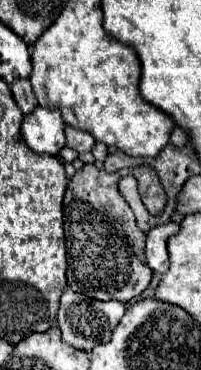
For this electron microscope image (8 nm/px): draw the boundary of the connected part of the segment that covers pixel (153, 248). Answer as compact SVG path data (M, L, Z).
M168 222L162 226L156 226L148 232L148 240L146 240L146 262L154 272L166 272L170 266L168 260L168 250L166 250L166 242L172 234L178 232L178 224Z

